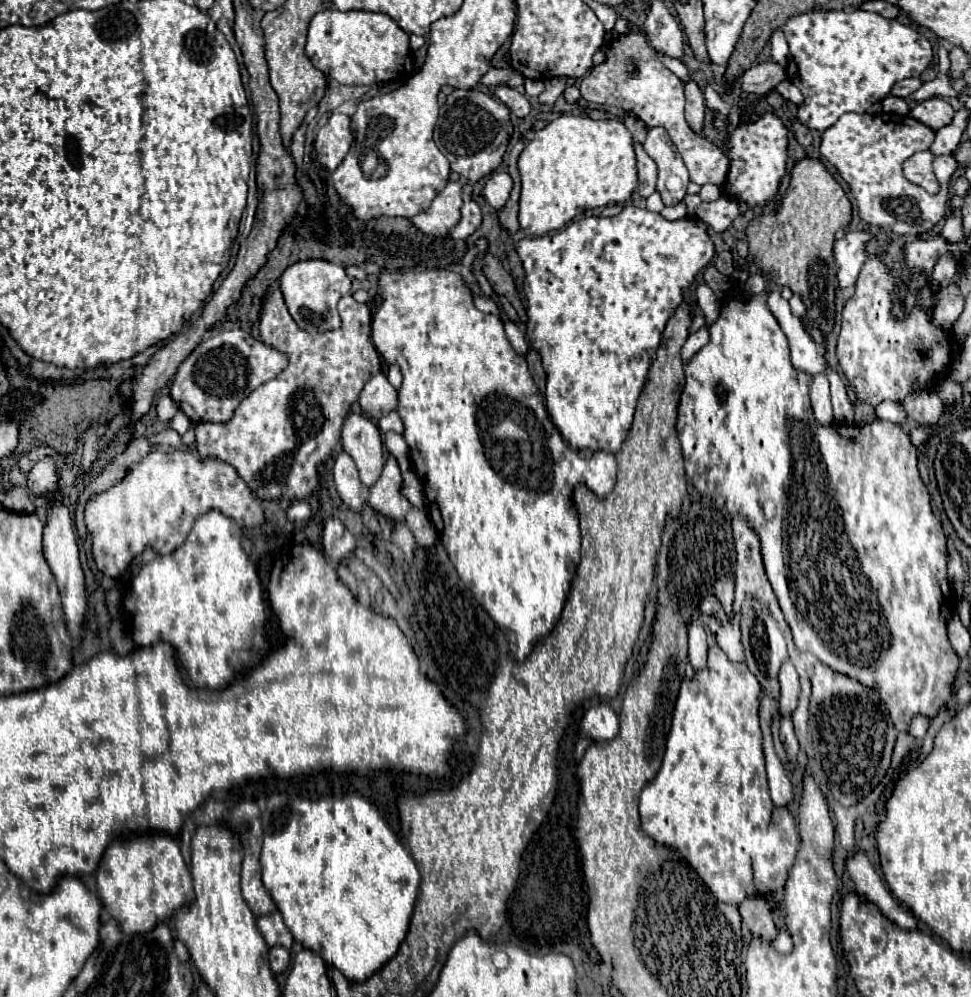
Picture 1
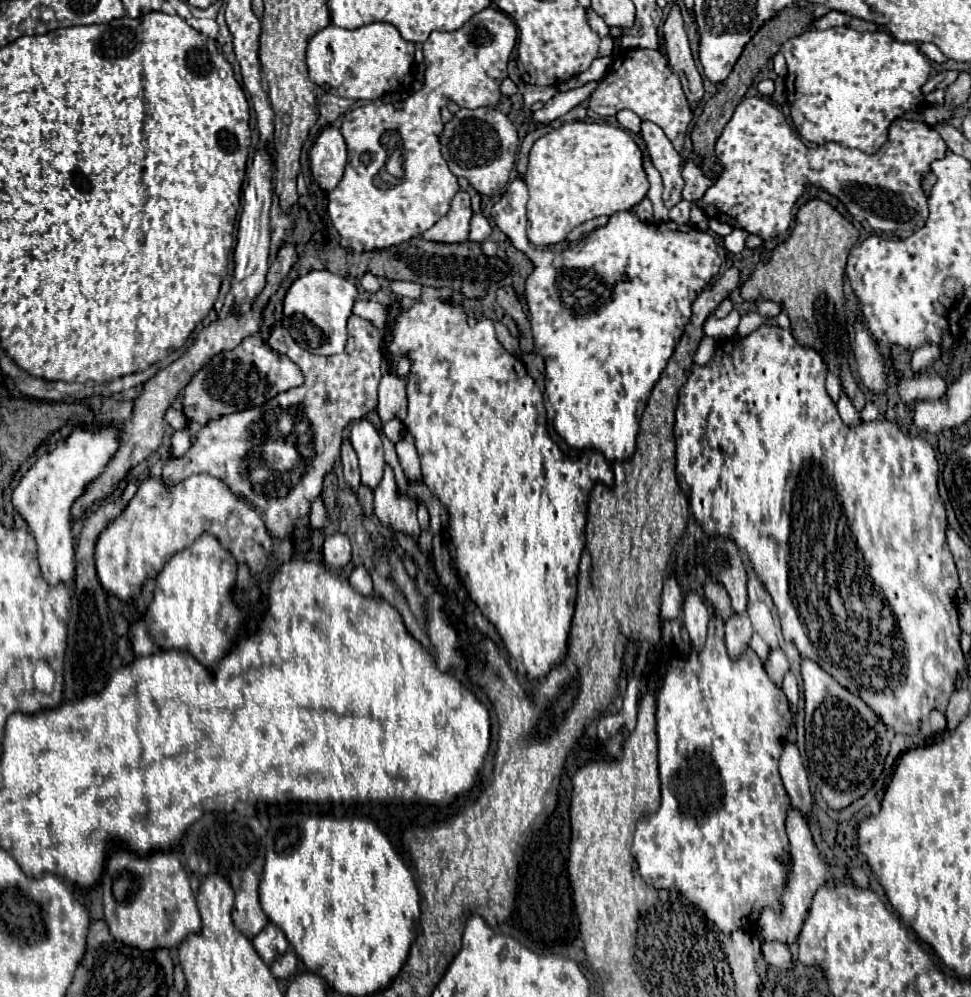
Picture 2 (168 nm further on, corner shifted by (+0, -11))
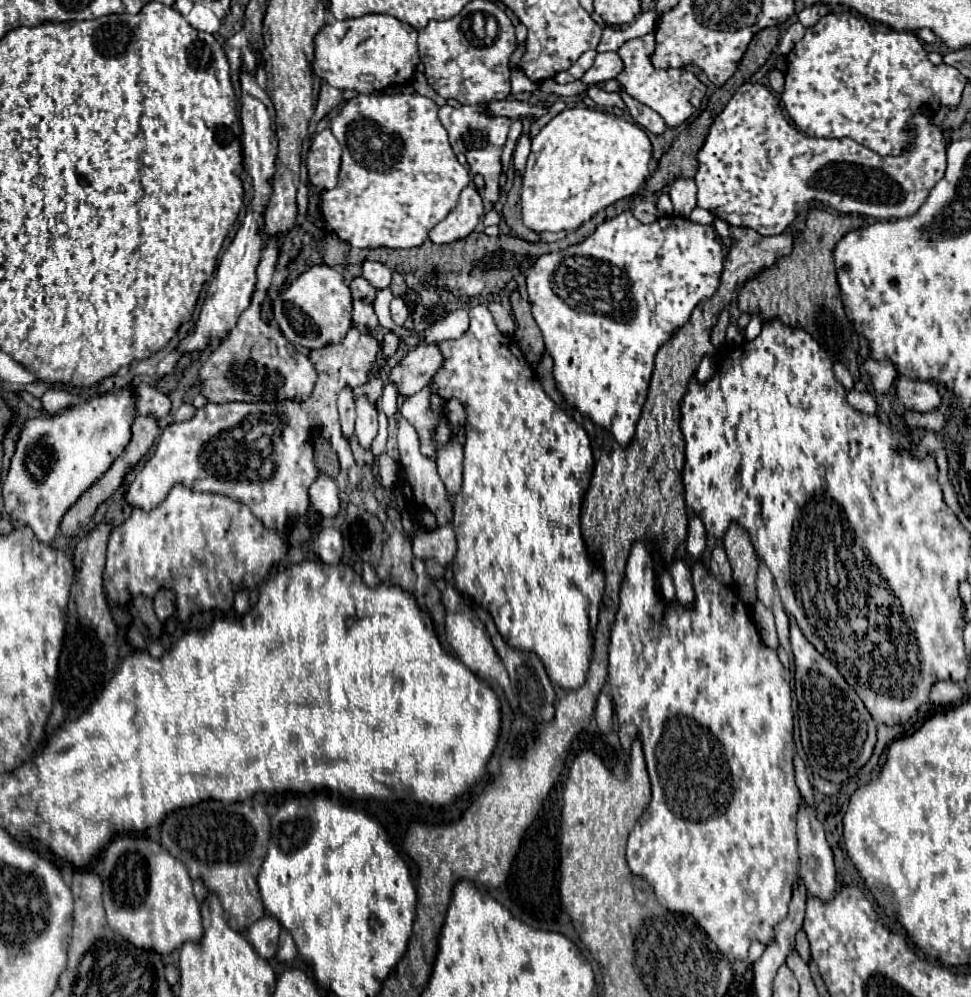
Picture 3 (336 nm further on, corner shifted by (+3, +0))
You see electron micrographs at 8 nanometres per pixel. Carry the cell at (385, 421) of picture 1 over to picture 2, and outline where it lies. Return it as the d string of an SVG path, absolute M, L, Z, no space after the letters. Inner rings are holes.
M404 434L400 442L396 442L396 452L398 452L398 460L404 468L404 474L408 480L420 480L420 462L418 462L418 454L414 448L414 438L410 434Z

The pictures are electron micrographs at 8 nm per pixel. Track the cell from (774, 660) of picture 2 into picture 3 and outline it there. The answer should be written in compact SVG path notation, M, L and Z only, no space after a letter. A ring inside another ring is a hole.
M757 603L755 605L755 621L757 621L757 629L761 633L761 639L769 647L777 649L779 647L779 639L777 639L777 633L775 633L775 623L773 623L771 609L765 607L765 605L761 605L761 603Z

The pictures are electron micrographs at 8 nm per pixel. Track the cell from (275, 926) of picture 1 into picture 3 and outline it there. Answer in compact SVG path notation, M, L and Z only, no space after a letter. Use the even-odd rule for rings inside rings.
M265 915L263 919L255 921L249 931L247 931L247 941L253 945L253 949L263 957L263 959L271 959L277 953L277 941L279 941L279 931L281 931L281 923L271 917Z

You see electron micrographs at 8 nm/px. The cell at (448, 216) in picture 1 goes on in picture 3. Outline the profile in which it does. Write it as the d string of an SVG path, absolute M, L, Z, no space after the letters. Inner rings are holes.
M467 185L461 193L457 207L441 223L437 223L431 229L429 239L437 245L459 241L461 237L467 237L469 233L473 233L483 213L485 211L483 211L483 201L481 201L479 191Z

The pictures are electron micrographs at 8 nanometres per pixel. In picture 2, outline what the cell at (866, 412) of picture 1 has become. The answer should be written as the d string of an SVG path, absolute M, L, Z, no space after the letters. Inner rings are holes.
M812 198L804 206L800 206L790 236L770 252L768 260L756 264L756 270L742 284L740 296L748 302L756 302L754 298L780 302L790 316L790 328L796 342L800 346L816 350L822 356L828 370L840 378L844 394L850 398L852 406L862 412L866 398L856 386L856 380L854 384L850 384L850 342L844 320L846 298L842 292L846 258L852 246L856 244L856 238L858 230L852 226L852 222L848 222L828 202Z

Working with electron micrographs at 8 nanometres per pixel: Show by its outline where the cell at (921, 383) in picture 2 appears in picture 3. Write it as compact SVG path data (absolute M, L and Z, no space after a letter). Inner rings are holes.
M865 359L863 369L869 373L871 377L871 385L877 393L887 393L891 389L891 385L895 383L897 371L893 367L893 363L889 361L873 361L873 359Z

